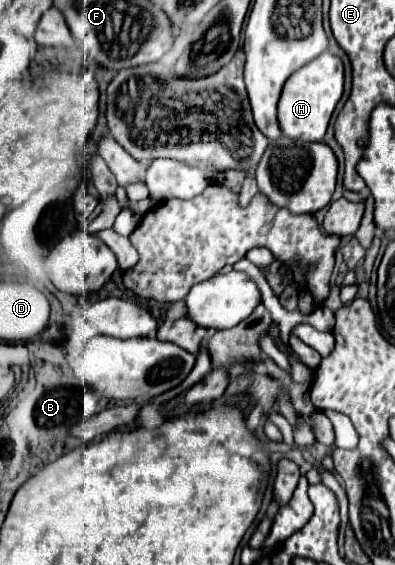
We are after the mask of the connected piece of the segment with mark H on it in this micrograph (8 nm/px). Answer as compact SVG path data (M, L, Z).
M322 53L318 59L306 63L306 67L292 73L282 89L282 97L278 101L278 125L282 133L290 139L300 141L322 141L326 135L332 111L340 101L344 91L344 67L338 57L332 53Z

